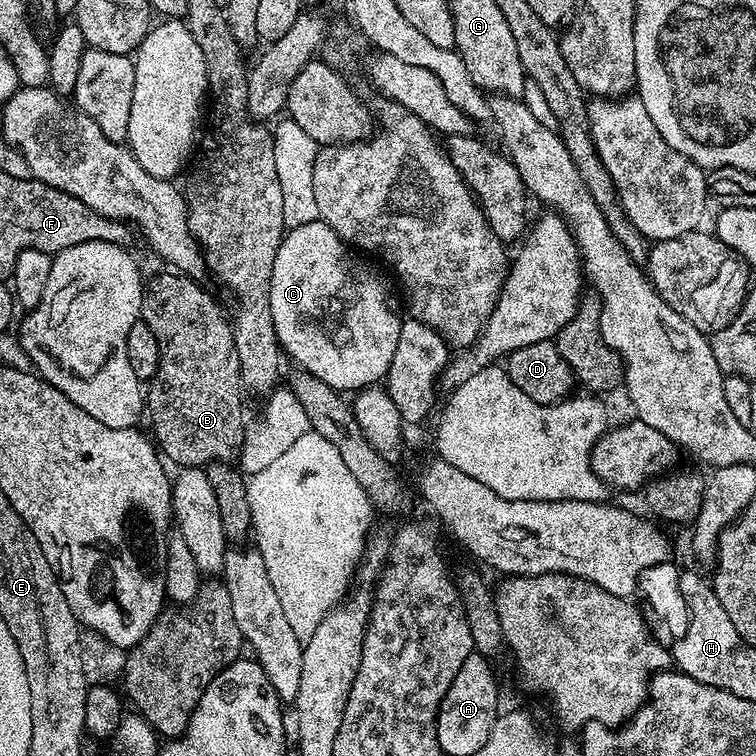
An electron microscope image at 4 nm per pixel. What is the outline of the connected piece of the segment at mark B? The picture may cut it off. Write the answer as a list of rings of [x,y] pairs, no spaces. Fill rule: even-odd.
[[[164,270],[161,276],[156,276],[151,281],[147,281],[144,290],[144,304],[140,308],[140,320],[146,326],[150,326],[150,330],[154,330],[154,338],[158,338],[158,346],[160,347],[160,365],[158,370],[152,375],[152,379],[146,384],[146,412],[152,415],[152,420],[156,425],[153,426],[151,435],[154,437],[155,443],[158,445],[159,451],[163,453],[169,460],[172,459],[176,466],[186,468],[199,468],[207,466],[213,461],[232,462],[239,457],[240,447],[244,441],[244,429],[246,427],[246,419],[244,420],[244,404],[240,401],[240,392],[242,393],[242,385],[240,383],[240,363],[238,362],[238,350],[234,346],[234,334],[229,317],[220,310],[216,305],[216,300],[208,292],[203,292],[199,288],[197,281],[191,276],[177,274],[172,270]]]

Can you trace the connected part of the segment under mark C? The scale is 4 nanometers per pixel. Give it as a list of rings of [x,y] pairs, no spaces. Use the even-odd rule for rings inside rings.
[[[317,218],[314,222],[306,222],[306,226],[287,229],[284,241],[278,246],[278,254],[274,257],[274,274],[270,274],[270,314],[274,322],[276,337],[280,343],[283,355],[293,360],[293,365],[299,366],[303,371],[314,374],[314,378],[322,378],[326,386],[336,389],[341,394],[355,393],[379,385],[388,375],[388,367],[394,358],[394,349],[398,347],[398,334],[402,316],[396,313],[396,304],[392,301],[392,288],[372,268],[367,268],[361,257],[353,252],[344,239],[337,234],[324,220]]]

